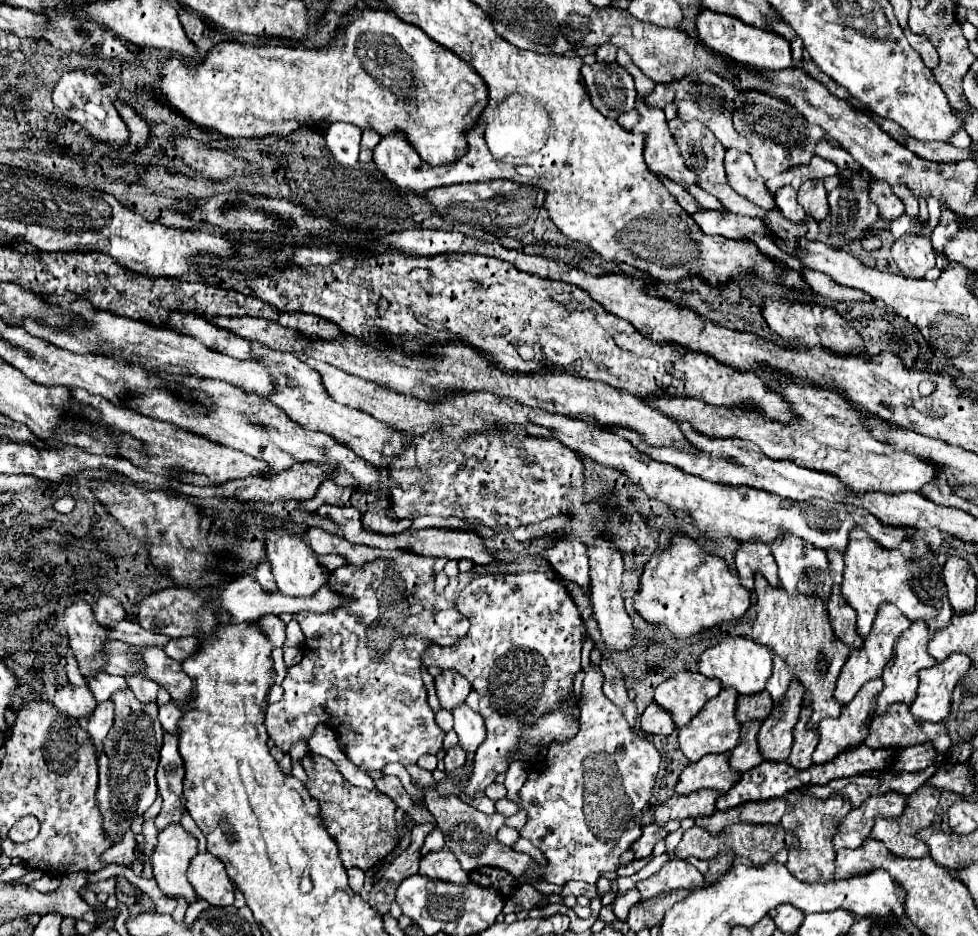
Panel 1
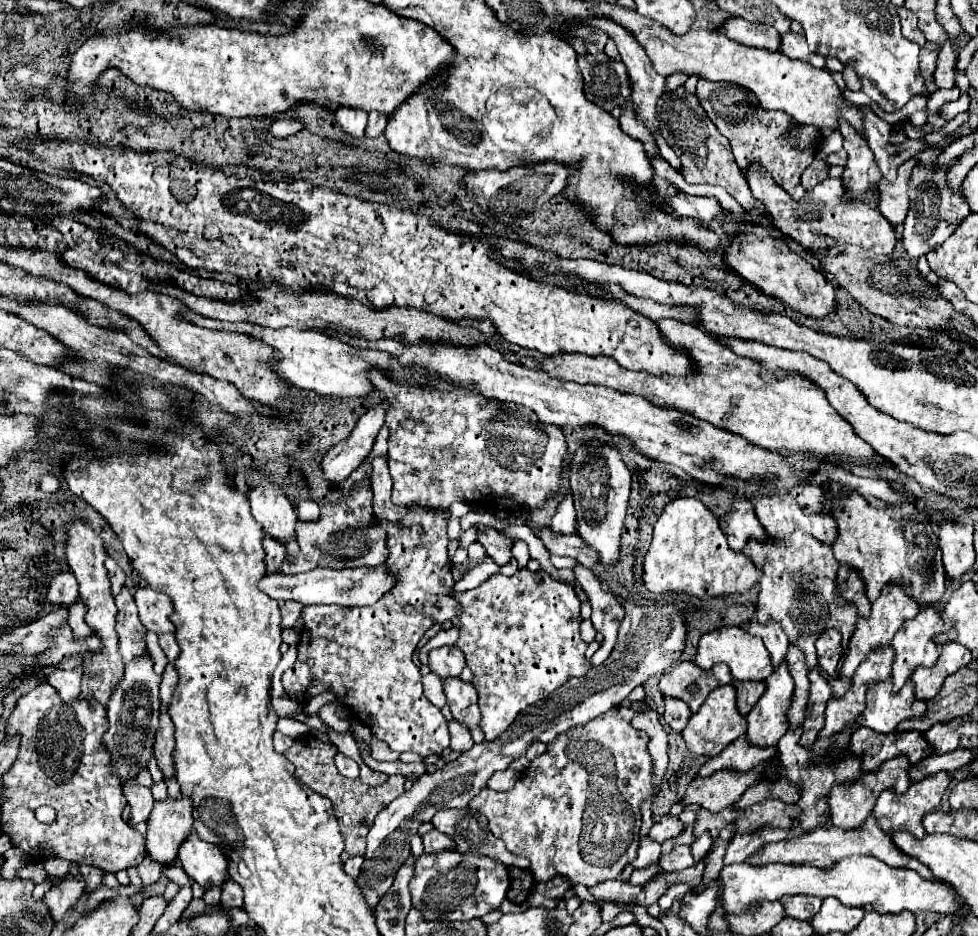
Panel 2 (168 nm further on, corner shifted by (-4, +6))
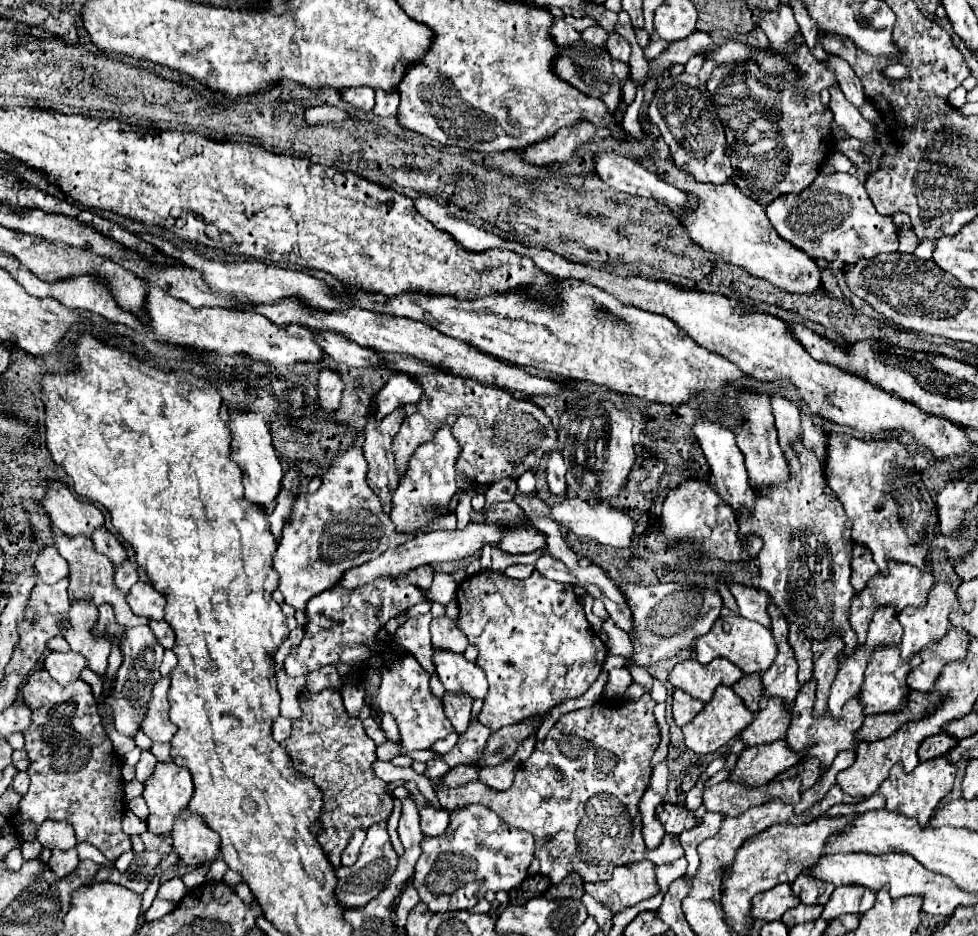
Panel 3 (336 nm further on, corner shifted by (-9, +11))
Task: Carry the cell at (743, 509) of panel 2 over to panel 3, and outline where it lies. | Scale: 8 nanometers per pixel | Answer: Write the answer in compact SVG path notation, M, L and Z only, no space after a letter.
M697 418L697 422L693 424L693 434L707 458L707 464L709 464L709 476L711 476L711 482L715 484L717 492L721 494L721 498L733 506L735 510L745 504L747 508L751 508L755 502L755 496L753 496L753 490L749 486L749 480L747 480L747 470L745 470L745 464L743 464L743 454L741 450L737 448L735 444L735 434L731 428L725 428L723 424L719 422L711 422L707 418Z

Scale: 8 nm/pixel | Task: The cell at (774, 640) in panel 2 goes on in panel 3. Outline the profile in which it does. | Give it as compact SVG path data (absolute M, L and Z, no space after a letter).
M727 580L727 586L737 600L741 616L745 616L747 620L755 620L755 622L759 622L767 628L771 626L769 624L769 614L767 614L769 596L765 596L765 592L753 588L753 586L743 586L743 584L731 582L731 580Z

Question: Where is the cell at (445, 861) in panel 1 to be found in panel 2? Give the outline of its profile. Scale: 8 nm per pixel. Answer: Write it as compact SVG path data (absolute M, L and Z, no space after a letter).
M436 829L426 833L422 837L422 841L424 841L426 853L442 853L442 851L448 851L448 849L456 849L456 843L448 835L444 835L444 833L436 831Z

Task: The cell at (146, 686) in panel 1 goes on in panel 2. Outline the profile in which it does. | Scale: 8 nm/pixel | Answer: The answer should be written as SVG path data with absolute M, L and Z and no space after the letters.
M124 587L122 593L116 597L116 633L118 633L118 653L122 657L122 663L134 661L136 657L148 653L146 647L146 629L140 623L140 617L136 613L136 603L132 601L130 591Z

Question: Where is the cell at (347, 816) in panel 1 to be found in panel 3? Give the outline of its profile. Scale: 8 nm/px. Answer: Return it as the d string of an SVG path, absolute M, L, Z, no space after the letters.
M303 688L297 700L303 716L293 722L293 732L289 740L285 740L285 746L295 770L303 772L321 788L323 810L313 830L317 832L317 842L329 856L329 862L339 868L341 852L353 830L367 830L371 824L387 820L393 810L393 798L385 794L387 784L379 780L371 768L375 760L375 742L367 738L361 720L347 714L341 694L333 688L319 694Z

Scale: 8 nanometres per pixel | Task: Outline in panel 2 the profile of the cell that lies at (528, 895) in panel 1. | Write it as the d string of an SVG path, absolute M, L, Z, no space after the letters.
M552 877L546 883L536 883L528 897L528 905L554 909L568 889L570 889L570 881L566 877Z

